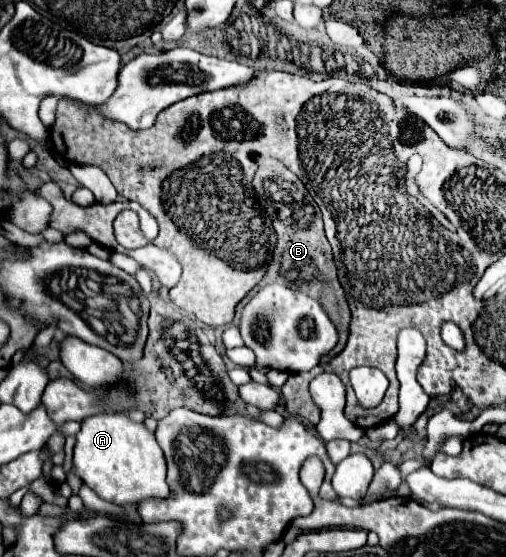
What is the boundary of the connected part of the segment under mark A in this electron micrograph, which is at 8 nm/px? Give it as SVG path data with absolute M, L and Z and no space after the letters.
M98 414L80 422L80 432L76 434L74 444L74 470L88 488L92 488L102 500L122 504L138 504L144 498L166 498L170 488L166 484L166 462L162 448L158 446L154 432L150 432L144 424L132 422L126 414Z

